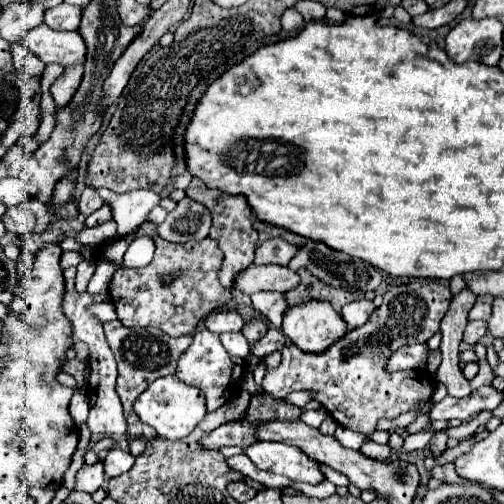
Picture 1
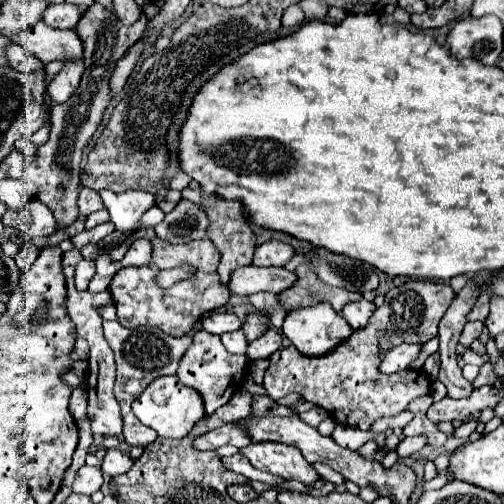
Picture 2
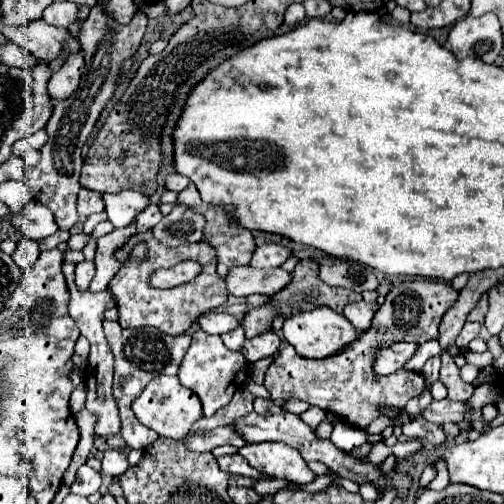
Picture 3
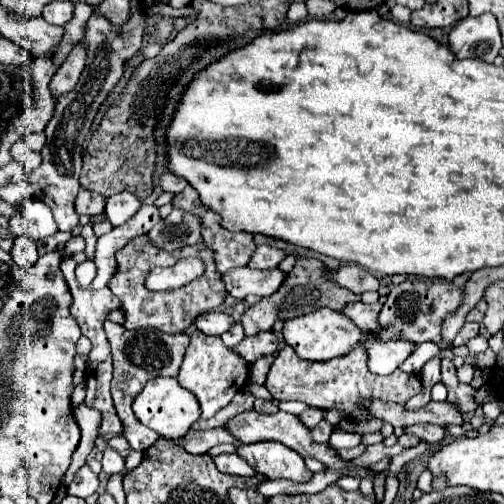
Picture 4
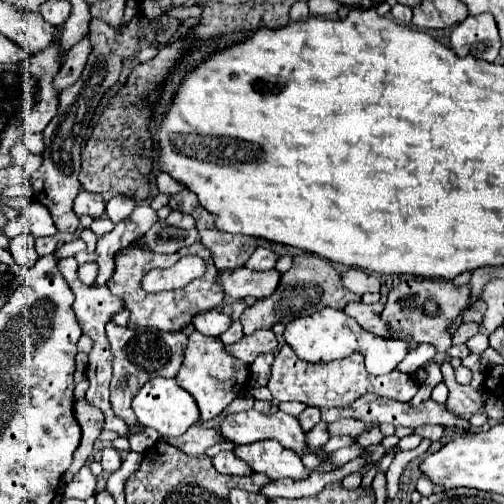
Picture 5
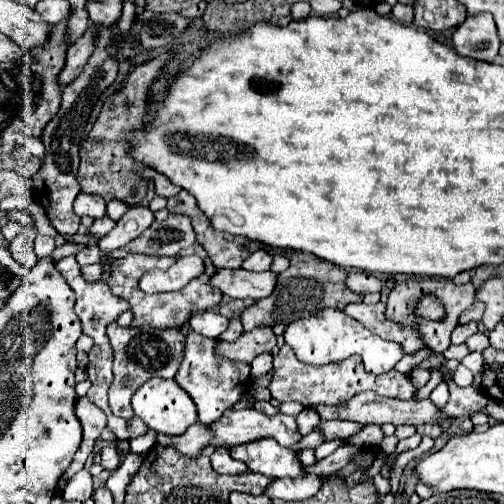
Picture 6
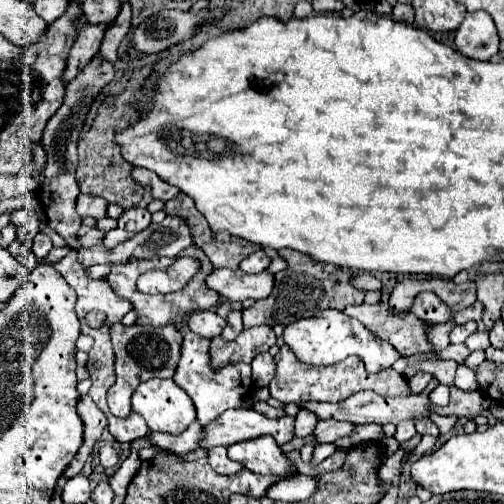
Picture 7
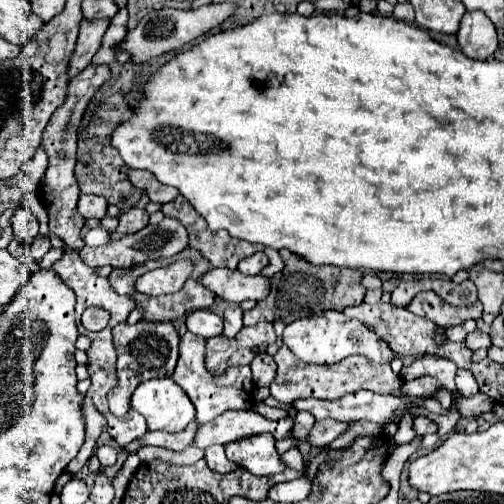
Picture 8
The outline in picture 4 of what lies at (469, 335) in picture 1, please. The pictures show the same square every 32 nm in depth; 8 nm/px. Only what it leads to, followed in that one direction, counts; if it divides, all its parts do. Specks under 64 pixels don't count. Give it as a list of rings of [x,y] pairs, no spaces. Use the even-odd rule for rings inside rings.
[[[466,322],[466,324],[462,326],[462,330],[458,332],[458,336],[454,338],[454,346],[468,344],[468,340],[472,340],[474,336],[478,336],[478,330],[480,330],[480,324],[476,324],[476,322]]]

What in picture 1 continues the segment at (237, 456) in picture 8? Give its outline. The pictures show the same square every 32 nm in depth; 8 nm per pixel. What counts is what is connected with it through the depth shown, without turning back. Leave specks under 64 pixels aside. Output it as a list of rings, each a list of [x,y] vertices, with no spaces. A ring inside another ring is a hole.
[[[254,442],[246,448],[246,456],[266,472],[282,474],[296,482],[308,482],[308,484],[320,484],[326,480],[322,472],[322,464],[312,460],[306,452],[300,452],[300,448],[292,448],[288,444],[280,442]]]

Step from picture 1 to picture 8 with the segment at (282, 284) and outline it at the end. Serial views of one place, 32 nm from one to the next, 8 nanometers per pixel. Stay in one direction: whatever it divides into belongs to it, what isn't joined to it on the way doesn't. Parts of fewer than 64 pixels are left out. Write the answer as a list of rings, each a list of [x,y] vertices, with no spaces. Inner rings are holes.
[[[214,268],[204,274],[202,284],[210,288],[216,296],[226,302],[242,302],[242,300],[262,300],[268,296],[268,276],[244,276],[240,270]]]

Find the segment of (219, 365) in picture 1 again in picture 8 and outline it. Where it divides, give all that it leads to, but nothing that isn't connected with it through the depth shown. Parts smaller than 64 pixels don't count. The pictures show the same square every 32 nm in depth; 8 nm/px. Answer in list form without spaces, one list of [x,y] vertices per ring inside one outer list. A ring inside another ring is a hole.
[[[186,332],[180,340],[180,358],[176,364],[176,370],[172,374],[174,382],[188,394],[188,398],[192,400],[194,408],[196,408],[196,420],[198,424],[206,424],[208,420],[214,420],[216,416],[220,416],[226,410],[246,410],[250,408],[248,400],[252,396],[254,390],[254,382],[252,382],[252,374],[250,374],[250,366],[232,366],[222,374],[210,374],[206,370],[204,364],[204,348],[206,348],[206,340]]]

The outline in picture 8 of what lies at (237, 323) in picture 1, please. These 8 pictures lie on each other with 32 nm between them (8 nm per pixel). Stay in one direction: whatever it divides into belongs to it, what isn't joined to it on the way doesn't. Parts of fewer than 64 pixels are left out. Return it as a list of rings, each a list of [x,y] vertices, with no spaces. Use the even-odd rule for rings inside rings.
[[[196,310],[186,318],[186,326],[192,334],[208,340],[208,338],[222,334],[224,320],[218,314],[214,314],[212,310]]]

